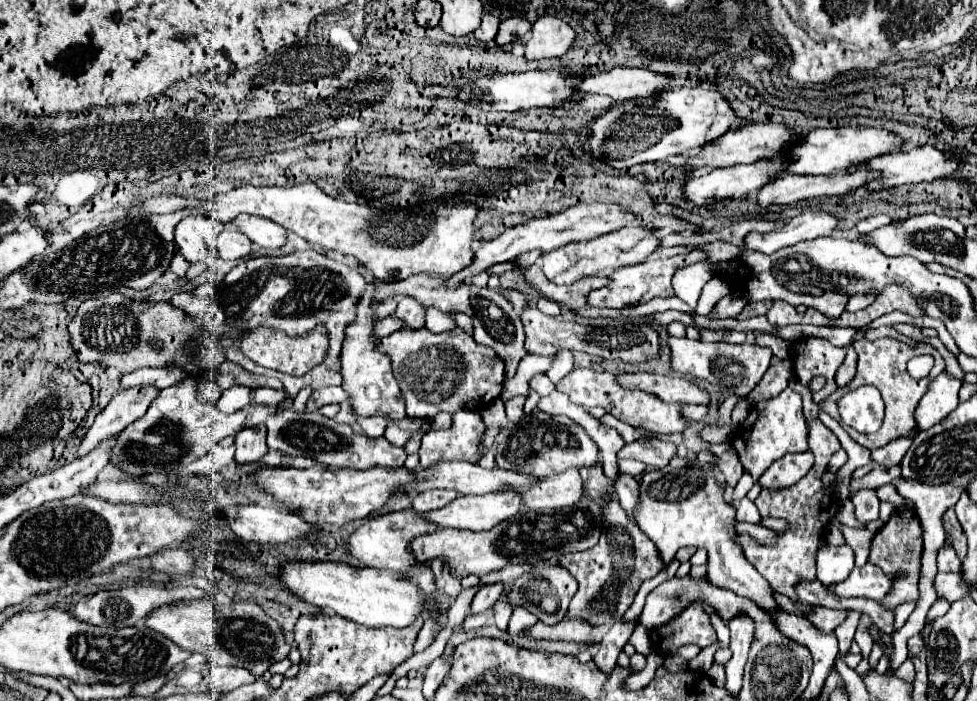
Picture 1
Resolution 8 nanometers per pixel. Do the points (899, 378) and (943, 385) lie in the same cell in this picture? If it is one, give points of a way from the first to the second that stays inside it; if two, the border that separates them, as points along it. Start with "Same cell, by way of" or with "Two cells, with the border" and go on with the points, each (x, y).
Two cells, with the border (915, 434), (914, 414), (916, 406), (926, 395), (934, 378), (937, 378), (945, 371)

